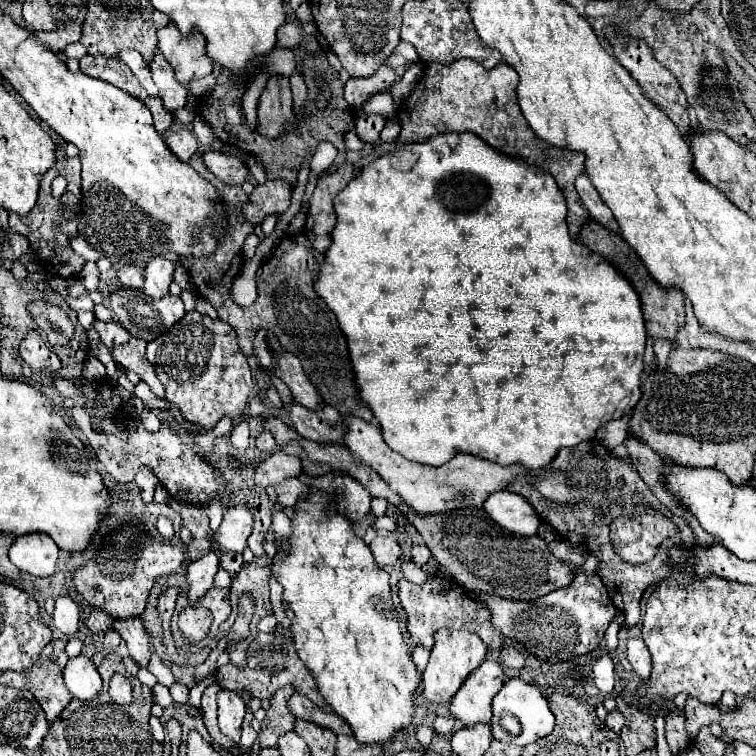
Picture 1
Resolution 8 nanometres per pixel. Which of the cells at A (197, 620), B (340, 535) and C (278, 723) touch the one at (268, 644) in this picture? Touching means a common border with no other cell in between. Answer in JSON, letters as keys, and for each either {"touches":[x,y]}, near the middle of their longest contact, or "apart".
{"A":"apart","B":{"touches":[309,670]},"C":{"touches":[283,686]}}

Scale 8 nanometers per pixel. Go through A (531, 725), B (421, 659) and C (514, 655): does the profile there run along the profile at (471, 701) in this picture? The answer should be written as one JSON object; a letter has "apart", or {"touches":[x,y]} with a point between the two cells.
{"A":{"touches":[493,698]},"B":"apart","C":{"touches":[502,664]}}

